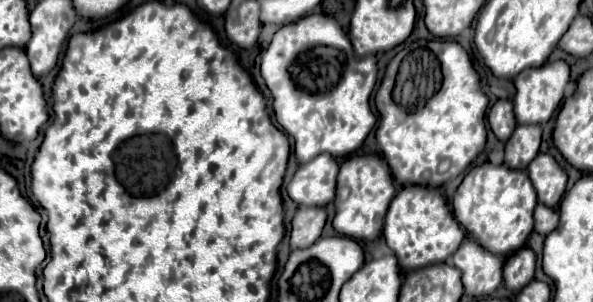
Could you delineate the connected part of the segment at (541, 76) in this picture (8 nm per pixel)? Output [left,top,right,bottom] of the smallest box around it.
[514,61,570,125]

